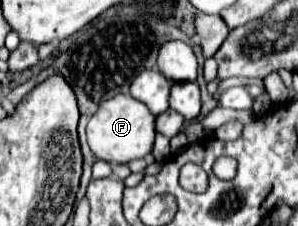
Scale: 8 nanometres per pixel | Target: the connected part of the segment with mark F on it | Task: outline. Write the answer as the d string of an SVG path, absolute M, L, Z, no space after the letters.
M116 95L112 99L104 99L98 105L98 111L92 115L86 127L88 145L96 159L108 163L130 163L132 159L142 159L152 153L154 147L154 115L134 97Z

